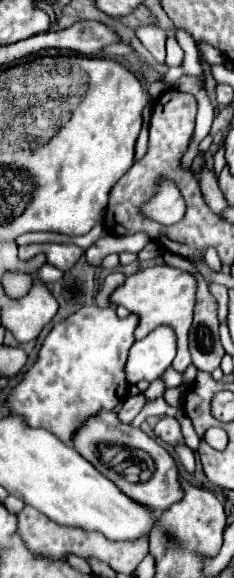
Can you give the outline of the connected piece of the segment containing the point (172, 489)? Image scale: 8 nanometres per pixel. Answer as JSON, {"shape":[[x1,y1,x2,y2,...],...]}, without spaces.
{"shape":[[114,411,90,417,88,423,76,435,76,441,72,441,72,445,114,485,118,485,124,493,128,493,128,497,144,501,144,505,152,505,152,509,156,511,166,511,170,505,178,503,180,497,184,497,178,463,166,451,166,447,158,445,152,437,148,437,140,429,120,425,116,421]]}

